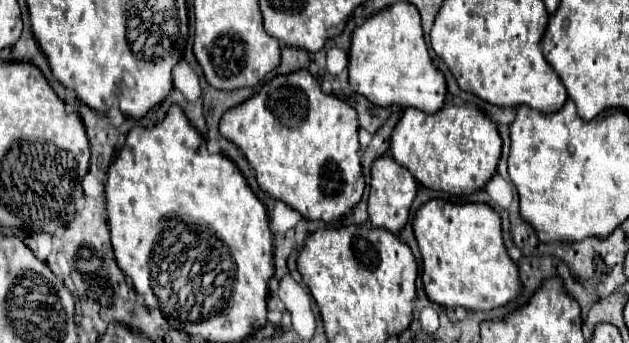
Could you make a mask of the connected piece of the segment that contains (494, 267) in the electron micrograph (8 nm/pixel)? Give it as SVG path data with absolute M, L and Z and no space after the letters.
M431 199L423 203L413 219L413 233L423 257L423 287L427 297L443 307L465 307L469 311L489 311L507 305L521 291L517 265L509 259L501 237L501 219L487 203L451 203Z

